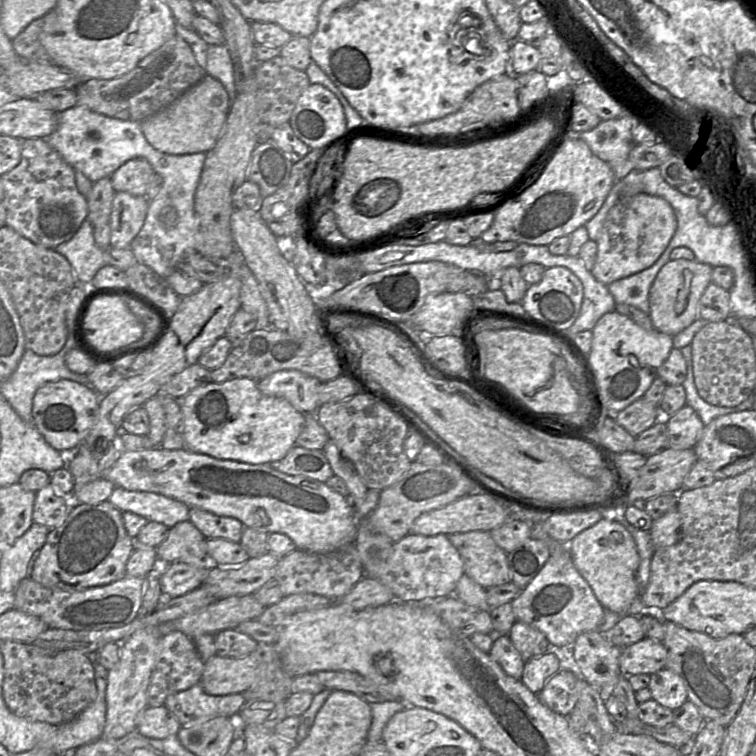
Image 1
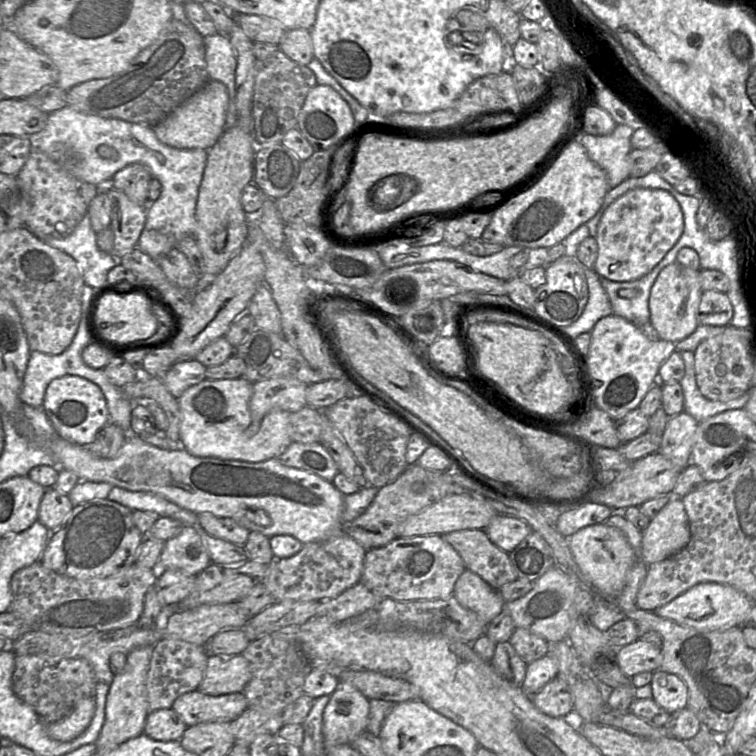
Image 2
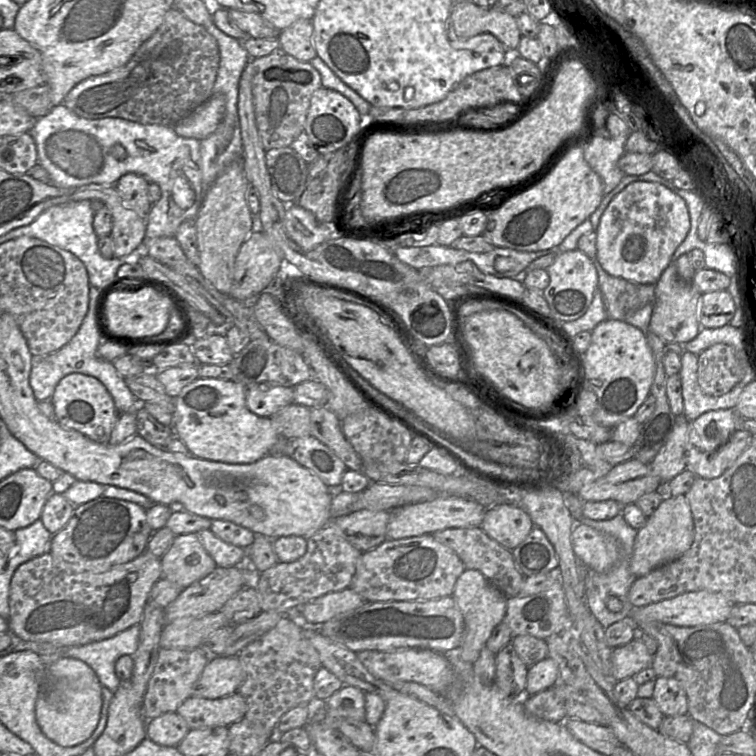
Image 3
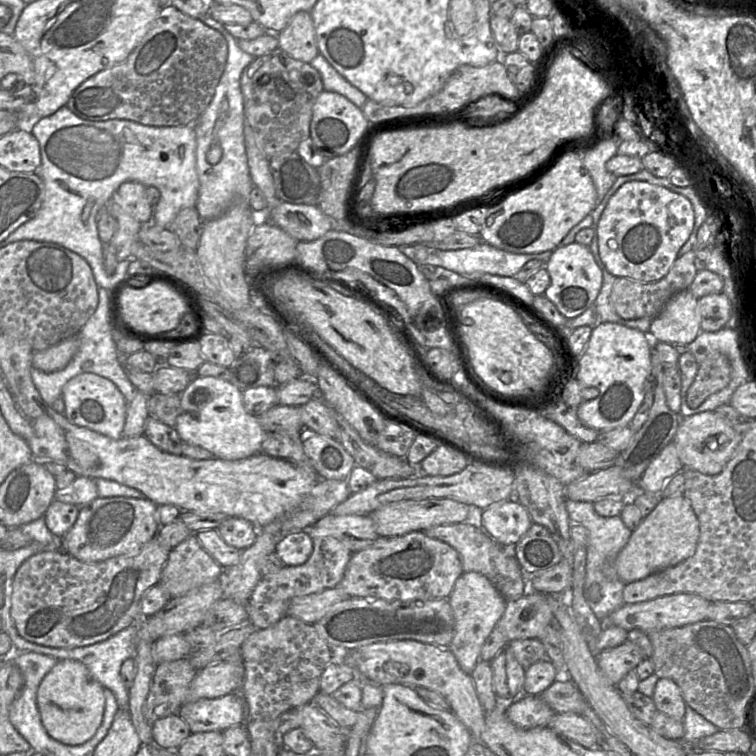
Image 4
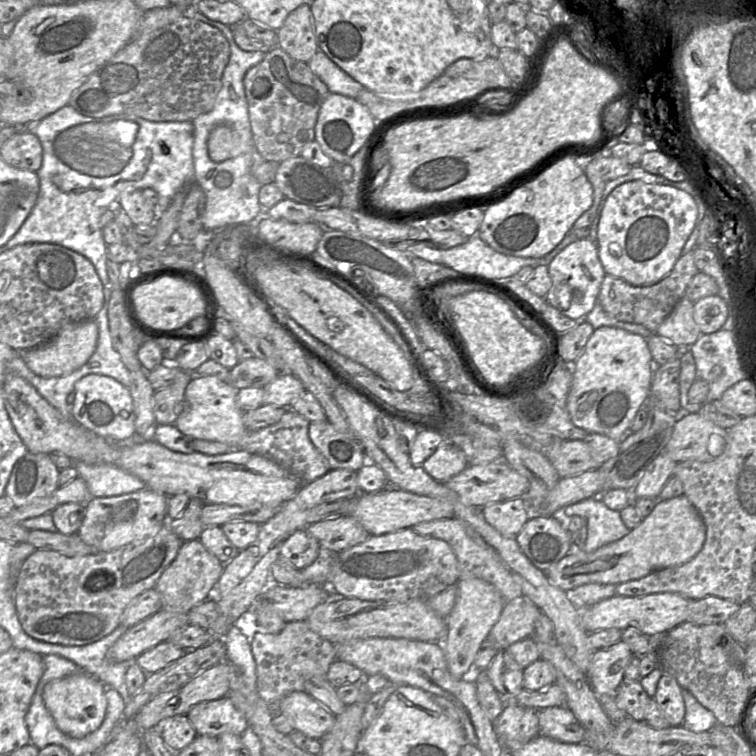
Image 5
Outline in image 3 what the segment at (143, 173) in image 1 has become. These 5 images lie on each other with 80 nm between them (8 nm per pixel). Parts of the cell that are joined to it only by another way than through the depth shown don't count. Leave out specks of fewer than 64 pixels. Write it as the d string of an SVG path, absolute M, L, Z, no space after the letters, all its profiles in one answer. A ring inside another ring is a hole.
M127 173L115 184L116 190L138 215L147 217L152 206L149 200L150 182L141 175Z

